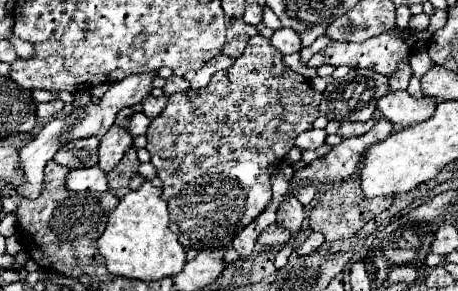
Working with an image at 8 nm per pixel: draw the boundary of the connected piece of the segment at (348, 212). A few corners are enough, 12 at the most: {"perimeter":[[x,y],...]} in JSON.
{"perimeter":[[357,178],[323,194],[309,224],[325,240],[361,230],[393,198],[361,198]]}

